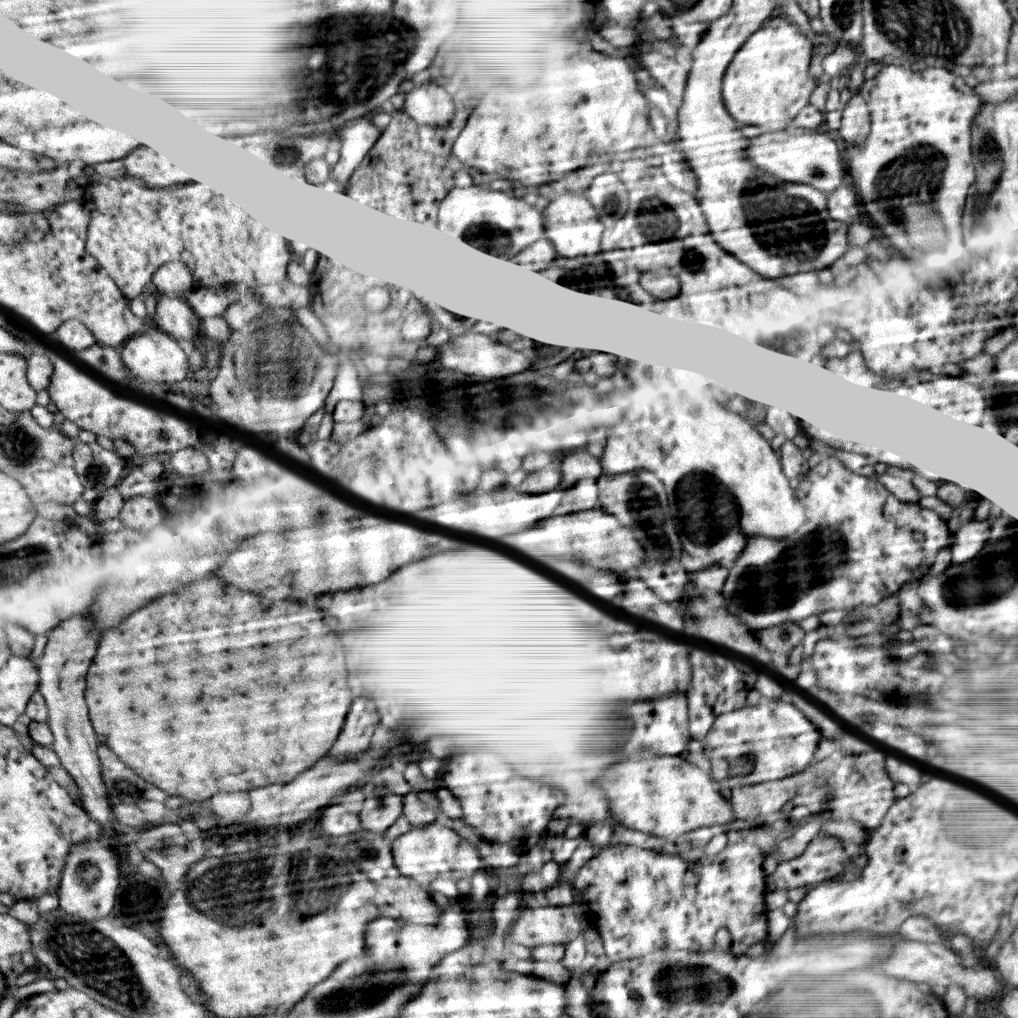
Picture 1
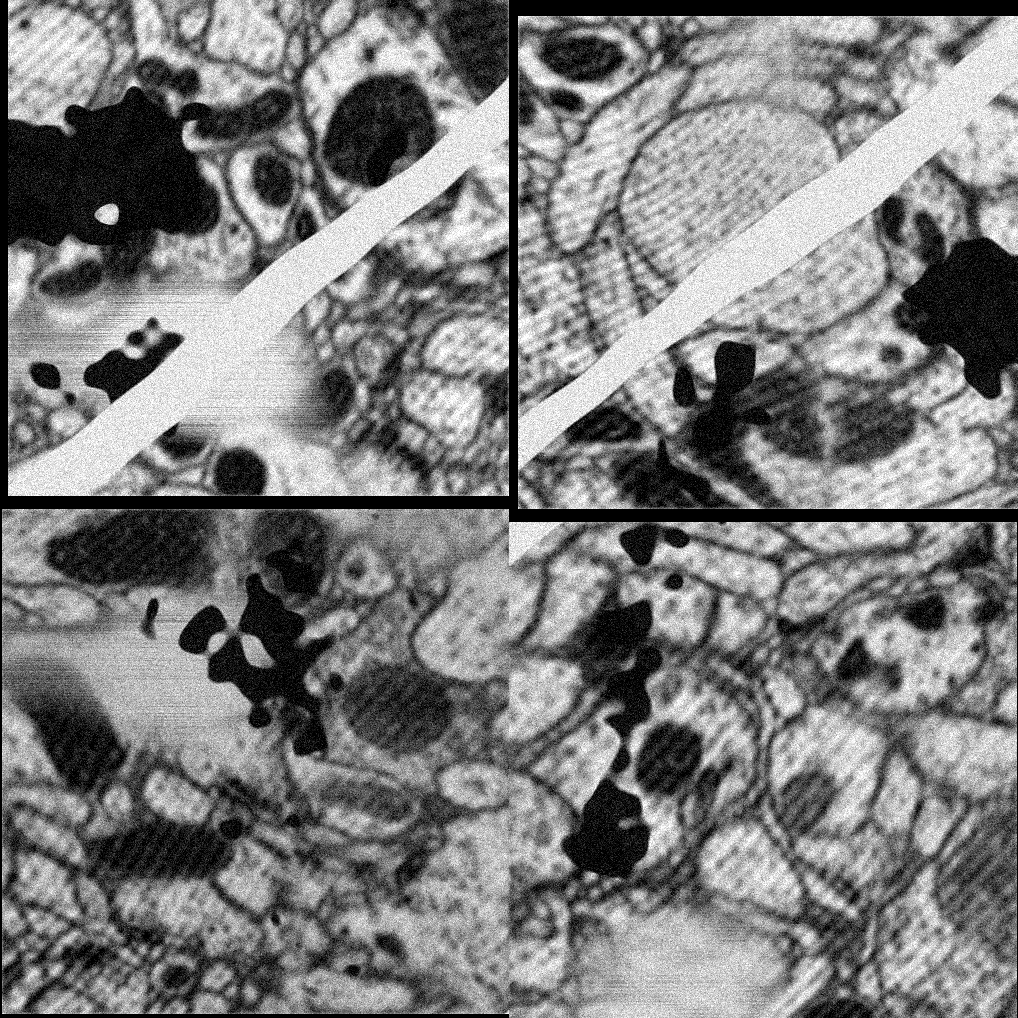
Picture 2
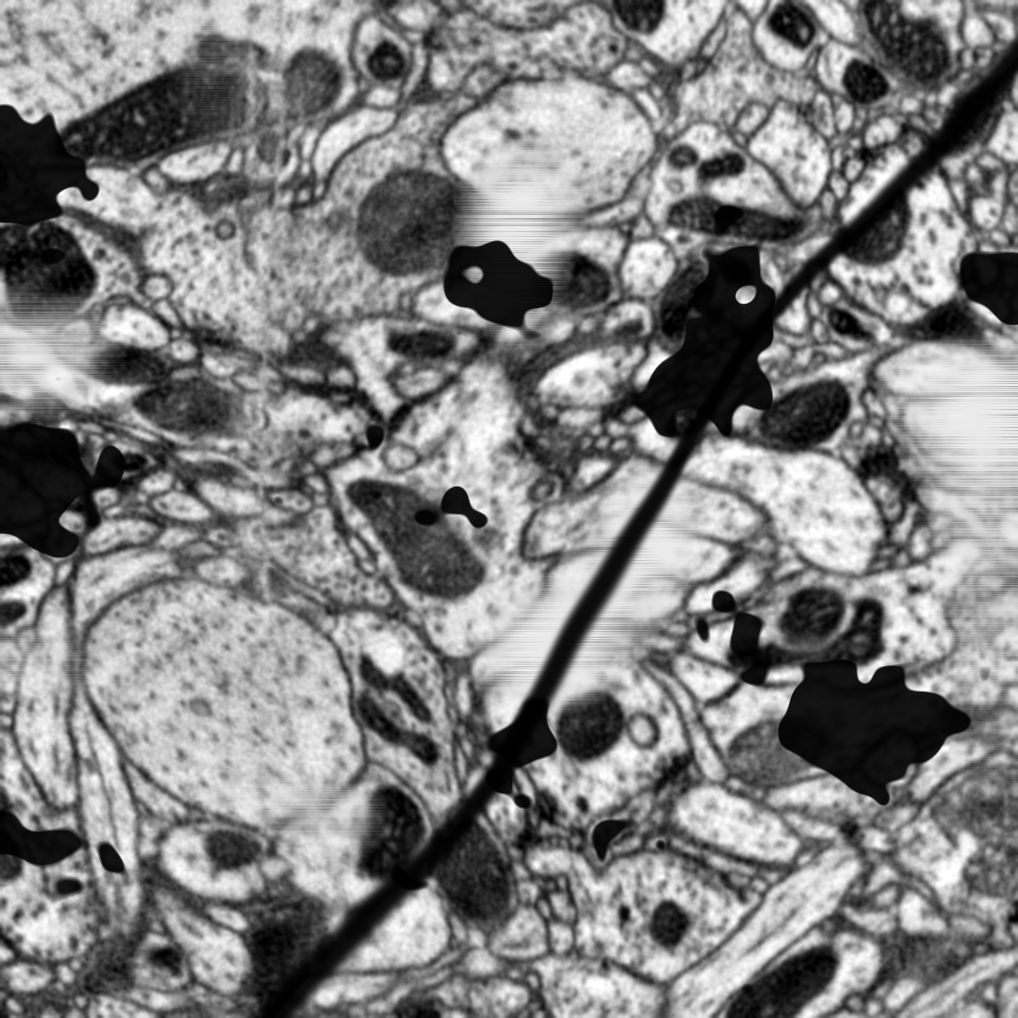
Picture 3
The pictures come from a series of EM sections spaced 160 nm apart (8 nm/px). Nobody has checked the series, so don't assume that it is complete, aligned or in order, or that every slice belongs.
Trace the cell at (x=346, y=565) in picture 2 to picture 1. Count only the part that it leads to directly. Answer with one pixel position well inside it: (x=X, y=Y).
(x=433, y=104)

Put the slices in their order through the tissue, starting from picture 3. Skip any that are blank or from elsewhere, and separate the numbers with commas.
3, 2, 1

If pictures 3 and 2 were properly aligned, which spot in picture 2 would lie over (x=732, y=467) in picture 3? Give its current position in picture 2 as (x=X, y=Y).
(x=259, y=477)

